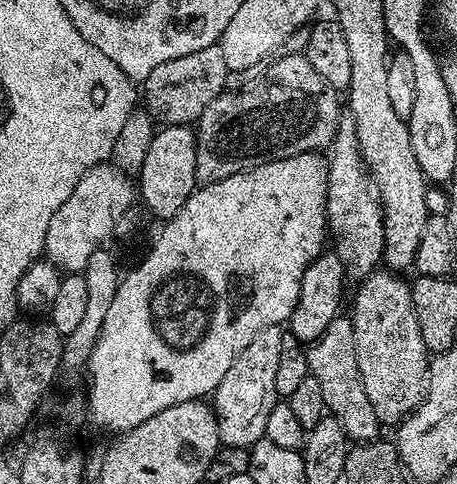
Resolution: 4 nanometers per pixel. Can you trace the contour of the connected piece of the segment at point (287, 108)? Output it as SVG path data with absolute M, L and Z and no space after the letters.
M302 53L299 55L279 57L273 59L268 64L269 68L265 71L265 76L261 79L258 87L249 87L246 91L226 90L219 97L215 97L215 101L211 101L211 105L207 105L207 109L203 109L201 118L195 124L197 133L197 144L195 145L195 173L197 174L198 184L204 185L214 183L215 181L223 181L223 177L231 177L240 171L250 171L252 167L263 167L273 159L290 159L293 155L298 155L304 151L320 152L321 147L328 148L334 137L337 135L339 126L339 118L337 119L337 99L338 92L334 91L331 85L327 85L327 81L323 81L323 77L319 77L319 73L315 73L315 68L311 66L311 61L307 61L307 57Z

